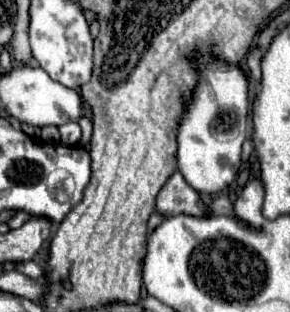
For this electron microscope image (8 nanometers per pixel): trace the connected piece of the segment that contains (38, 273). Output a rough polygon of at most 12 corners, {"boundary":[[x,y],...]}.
{"boundary":[[37,259],[19,263],[17,269],[37,281],[47,275]]}

